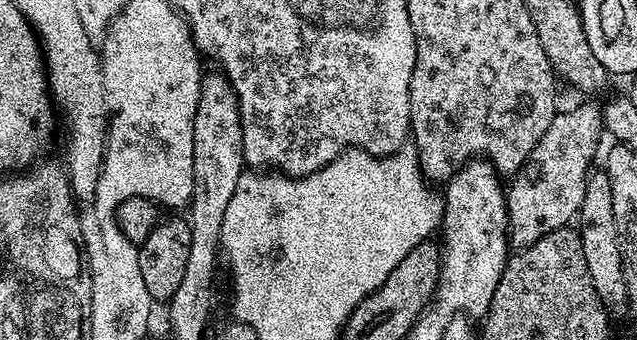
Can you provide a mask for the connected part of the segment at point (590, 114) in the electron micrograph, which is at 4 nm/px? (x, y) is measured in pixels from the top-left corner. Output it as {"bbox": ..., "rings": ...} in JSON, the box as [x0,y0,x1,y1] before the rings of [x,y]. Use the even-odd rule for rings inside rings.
{"bbox":[506,103,604,249],"rings":[[[583,103],[580,107],[571,107],[568,111],[560,110],[549,121],[549,129],[545,129],[545,137],[537,141],[537,149],[529,153],[525,165],[510,180],[506,188],[507,196],[507,230],[512,248],[522,249],[535,244],[545,233],[568,226],[578,216],[585,201],[588,175],[593,171],[591,162],[595,159],[595,150],[599,147],[599,138],[604,138],[603,113],[600,104]]]}

